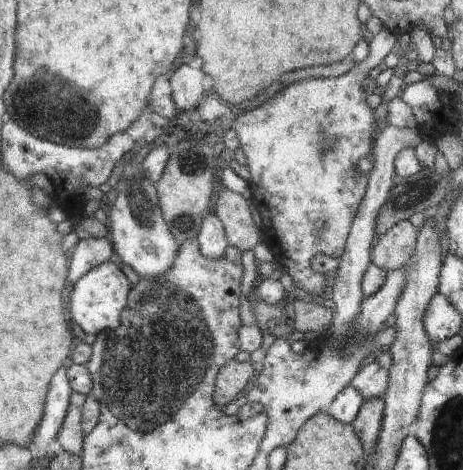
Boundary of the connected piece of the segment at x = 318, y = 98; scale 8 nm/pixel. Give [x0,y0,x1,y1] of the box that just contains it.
[232,27,398,315]

